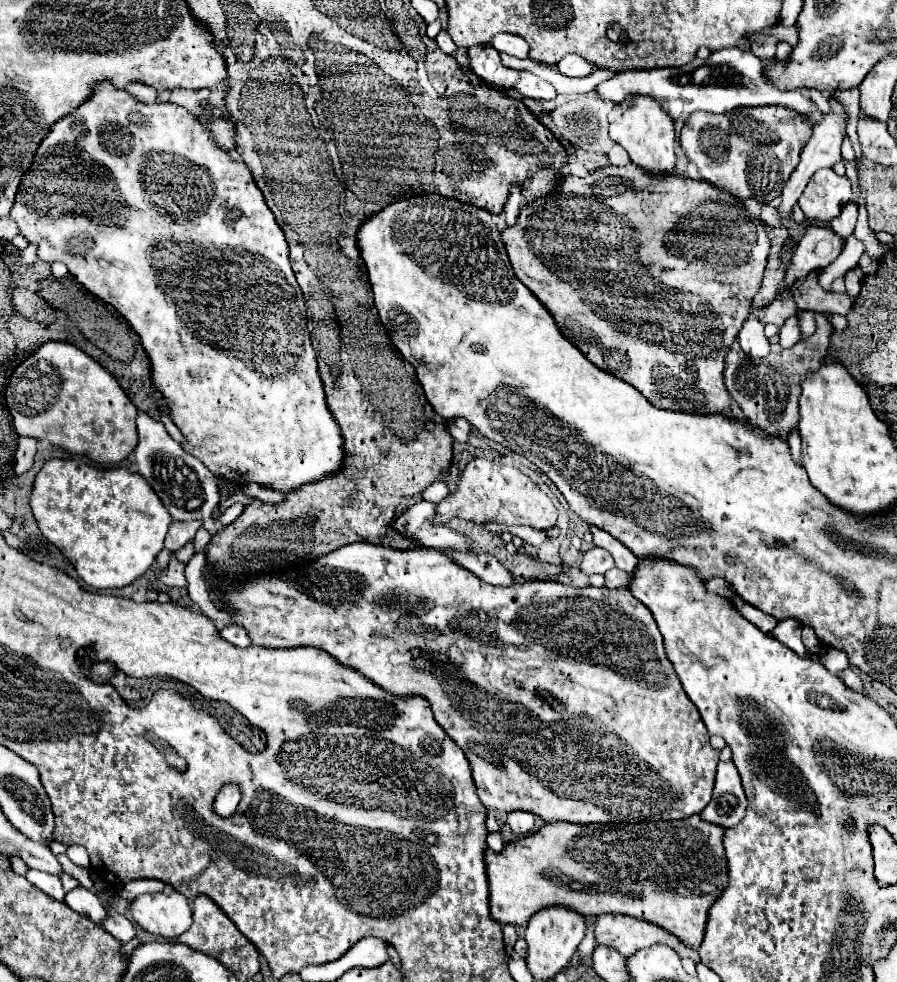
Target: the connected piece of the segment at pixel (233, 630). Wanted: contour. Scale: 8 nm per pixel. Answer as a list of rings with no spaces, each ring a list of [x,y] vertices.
[[[234,624],[234,626],[224,626],[224,628],[220,630],[220,636],[222,636],[224,640],[228,640],[230,644],[240,646],[240,648],[246,648],[246,646],[252,644],[248,632],[246,632],[242,626],[236,626],[236,624]]]

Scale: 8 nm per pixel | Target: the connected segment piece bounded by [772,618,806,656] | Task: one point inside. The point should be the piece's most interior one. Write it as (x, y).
(788, 631)

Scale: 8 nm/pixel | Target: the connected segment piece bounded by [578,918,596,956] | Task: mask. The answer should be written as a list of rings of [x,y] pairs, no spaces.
[[[588,918],[586,924],[588,924],[586,938],[580,942],[580,948],[578,948],[580,956],[592,956],[592,952],[596,948],[596,940],[594,940],[594,918]]]

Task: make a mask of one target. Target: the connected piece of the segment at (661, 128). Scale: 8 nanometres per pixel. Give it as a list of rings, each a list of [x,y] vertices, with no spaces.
[[[630,96],[630,100],[616,104],[608,114],[608,122],[610,122],[610,138],[626,148],[626,152],[630,154],[636,166],[652,174],[674,172],[674,164],[676,164],[674,120],[670,120],[670,116],[662,112],[662,106],[654,104],[650,96]]]

